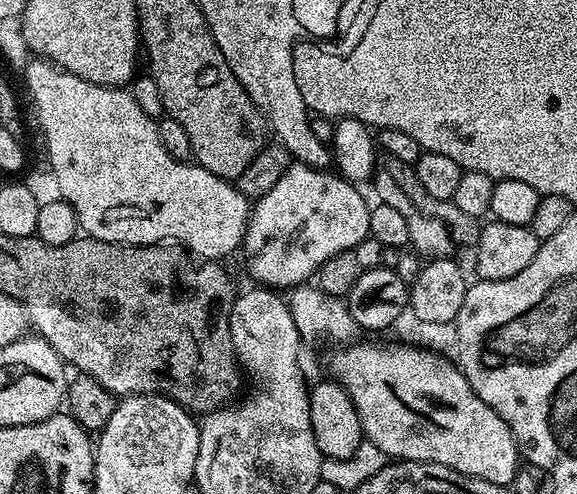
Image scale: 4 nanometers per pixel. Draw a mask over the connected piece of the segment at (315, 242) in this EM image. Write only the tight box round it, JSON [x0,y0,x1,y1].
[242,163,370,291]

